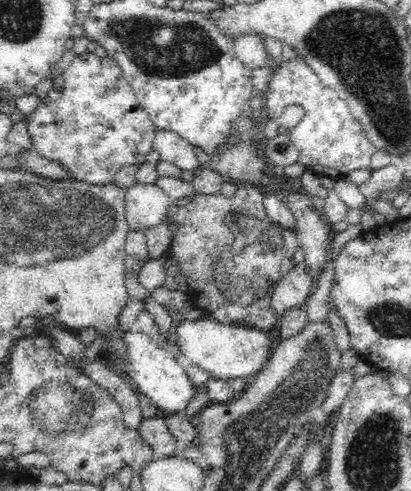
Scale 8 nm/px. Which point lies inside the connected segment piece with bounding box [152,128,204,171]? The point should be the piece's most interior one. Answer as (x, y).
(171, 147)

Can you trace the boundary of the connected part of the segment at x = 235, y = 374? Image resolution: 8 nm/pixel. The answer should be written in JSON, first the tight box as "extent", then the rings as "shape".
{"extent":[176,316,273,381],"shape":[[[208,316],[193,321],[184,319],[177,326],[176,334],[176,344],[185,363],[196,365],[214,379],[224,381],[236,378],[252,381],[269,362],[273,353],[272,340],[266,331],[246,325],[221,323]]]}

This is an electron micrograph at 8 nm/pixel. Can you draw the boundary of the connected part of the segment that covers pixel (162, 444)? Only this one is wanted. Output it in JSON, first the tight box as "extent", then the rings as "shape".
{"extent":[137,416,178,460],"shape":[[[162,416],[142,420],[137,429],[142,440],[152,448],[152,460],[168,458],[176,454],[178,444]]]}

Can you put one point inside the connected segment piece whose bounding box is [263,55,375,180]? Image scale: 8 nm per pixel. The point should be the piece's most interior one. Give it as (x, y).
(331, 142)

